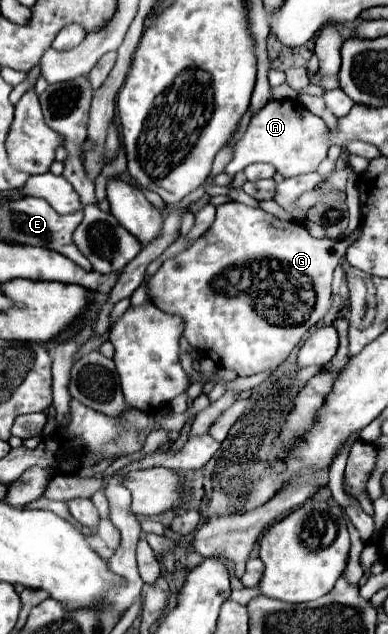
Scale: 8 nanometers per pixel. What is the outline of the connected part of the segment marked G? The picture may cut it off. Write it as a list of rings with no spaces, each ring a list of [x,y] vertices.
[[[226,203],[218,207],[214,225],[196,239],[190,249],[166,259],[150,277],[148,297],[164,313],[184,317],[184,337],[202,355],[208,355],[222,367],[234,369],[242,377],[254,375],[278,367],[300,343],[304,333],[326,315],[330,307],[332,273],[346,255],[350,243],[360,234],[361,226],[348,239],[316,239],[302,223],[280,221],[262,209],[242,203]]]

